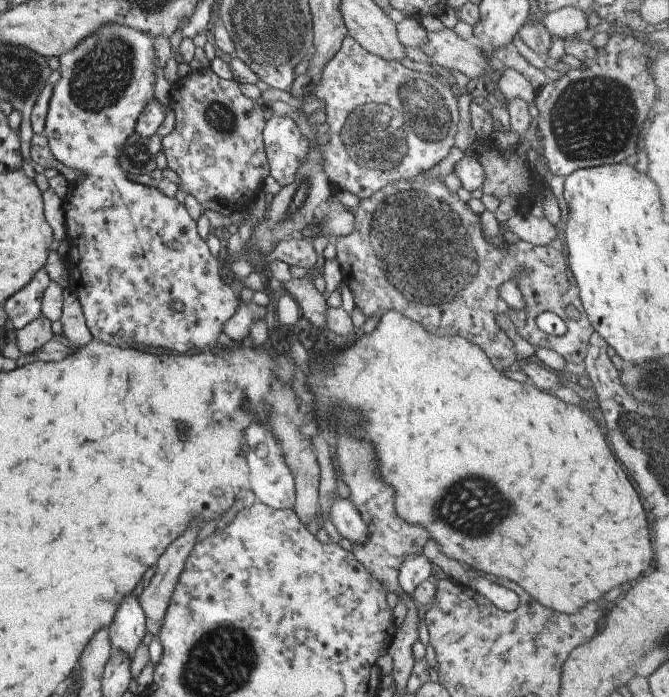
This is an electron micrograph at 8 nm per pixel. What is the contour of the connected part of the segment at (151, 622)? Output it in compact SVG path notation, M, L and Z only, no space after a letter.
M195 519L183 534L164 551L164 554L162 554L156 563L156 572L150 580L150 584L148 584L148 587L142 591L138 598L142 610L145 612L147 632L150 632L153 638L158 639L161 633L165 612L167 611L174 587L178 582L180 573L183 571L186 559L190 556L191 550L196 543L196 536L199 530L199 519Z

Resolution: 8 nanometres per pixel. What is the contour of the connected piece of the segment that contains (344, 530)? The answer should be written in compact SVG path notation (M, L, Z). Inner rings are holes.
M338 497L327 517L352 544L362 544L369 540L367 524L350 500Z

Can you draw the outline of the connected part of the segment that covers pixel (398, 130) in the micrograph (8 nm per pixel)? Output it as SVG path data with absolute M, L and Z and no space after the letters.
M347 36L342 43L342 46L335 52L335 55L323 66L321 79L315 84L312 94L314 100L308 104L315 104L316 100L322 100L328 106L328 128L325 130L328 133L328 144L320 145L321 149L321 165L326 176L331 180L335 191L344 189L348 190L362 199L370 199L376 195L378 191L386 188L387 185L392 185L401 180L414 180L426 170L430 170L437 166L438 162L442 162L450 148L454 146L454 136L460 125L458 114L458 103L450 86L444 86L441 81L430 73L421 73L413 71L402 65L400 61L389 61L374 53L368 52L354 37Z

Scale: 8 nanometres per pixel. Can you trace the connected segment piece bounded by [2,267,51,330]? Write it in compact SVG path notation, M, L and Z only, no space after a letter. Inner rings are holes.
M43 267L24 288L6 299L2 307L7 314L8 322L12 322L16 330L24 328L42 316L41 300L50 283Z

